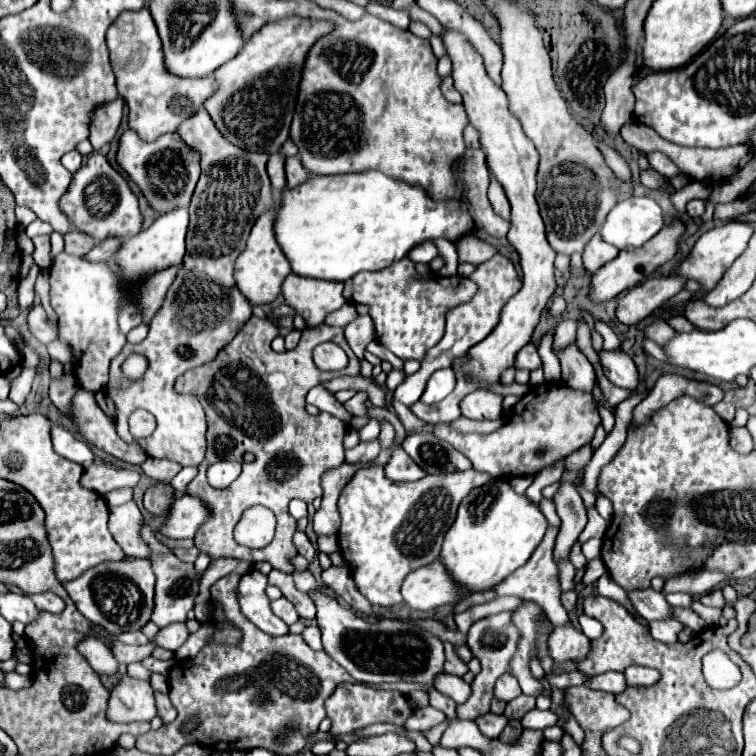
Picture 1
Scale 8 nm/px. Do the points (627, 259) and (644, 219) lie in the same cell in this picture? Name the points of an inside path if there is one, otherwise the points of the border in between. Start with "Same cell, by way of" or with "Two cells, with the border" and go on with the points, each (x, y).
Two cells, with the border (620, 250), (629, 248), (639, 249), (648, 240), (656, 237), (656, 234), (659, 234), (660, 230), (667, 225)

